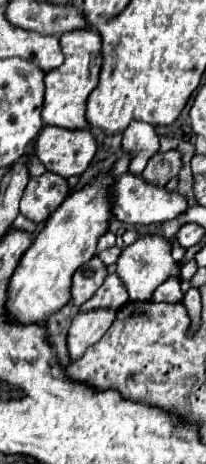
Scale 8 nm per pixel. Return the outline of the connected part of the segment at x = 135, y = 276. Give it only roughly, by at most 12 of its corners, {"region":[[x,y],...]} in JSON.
{"region":[[142,234],[122,250],[116,274],[130,300],[150,300],[178,276],[170,242]]}

